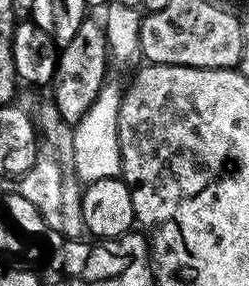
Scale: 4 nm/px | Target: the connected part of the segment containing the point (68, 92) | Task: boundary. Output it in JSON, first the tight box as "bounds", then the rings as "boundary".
{"bounds":[49,17,109,125],"boundary":[[[85,17],[81,21],[77,34],[62,44],[57,69],[49,84],[50,98],[57,105],[57,113],[61,113],[64,124],[74,125],[89,113],[93,101],[101,93],[104,83],[108,82],[107,67],[109,68],[109,52],[107,46],[106,29],[97,18]]]}

